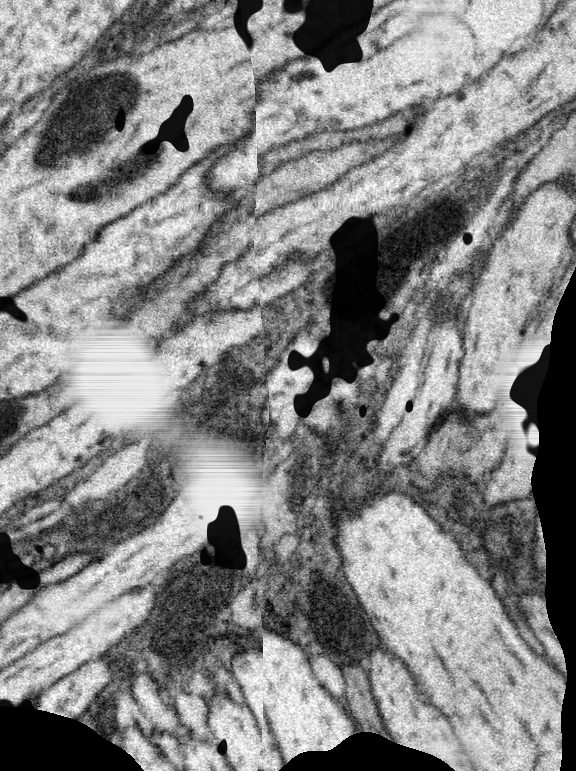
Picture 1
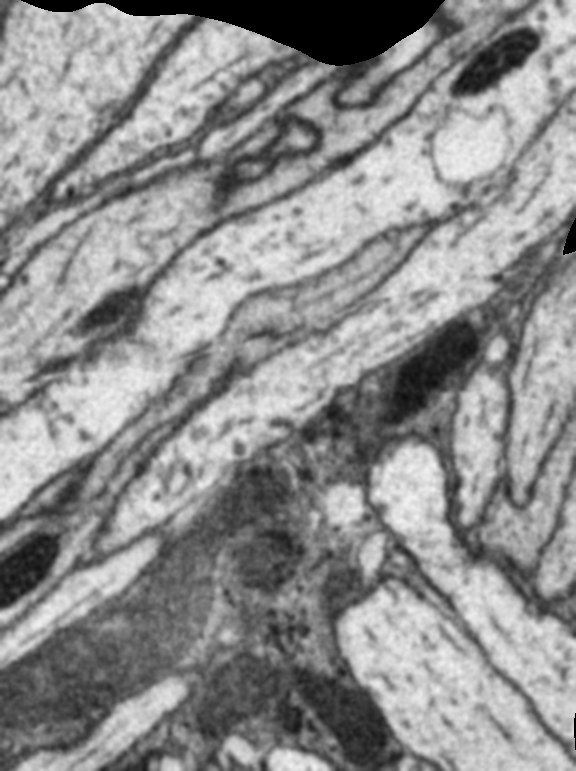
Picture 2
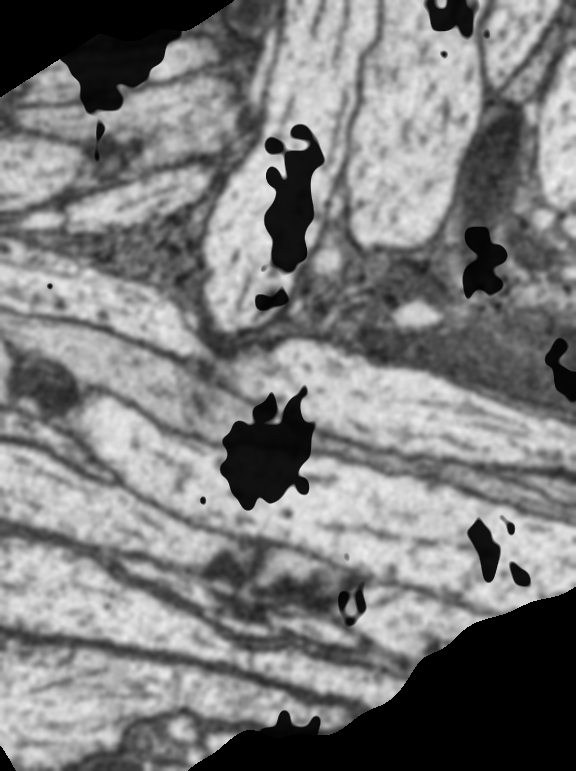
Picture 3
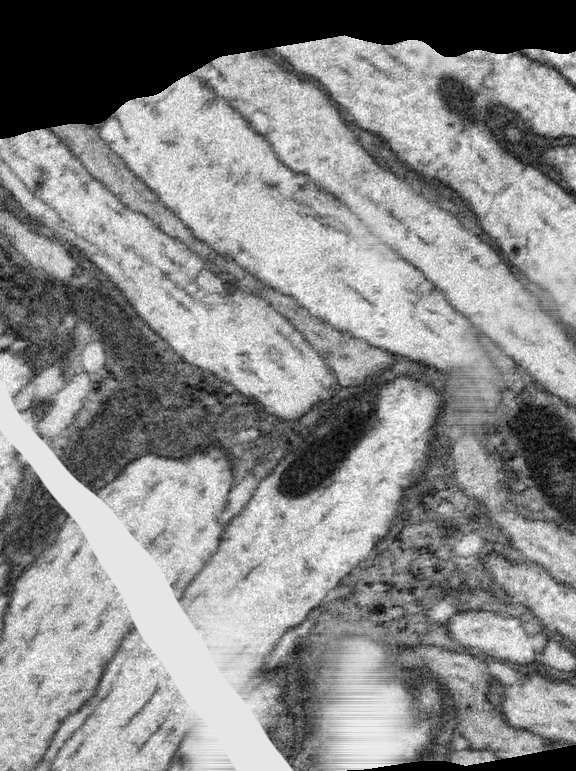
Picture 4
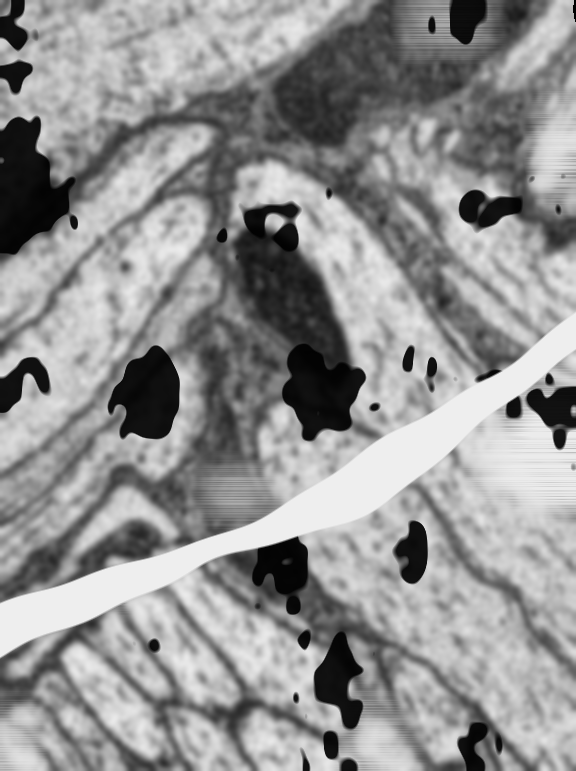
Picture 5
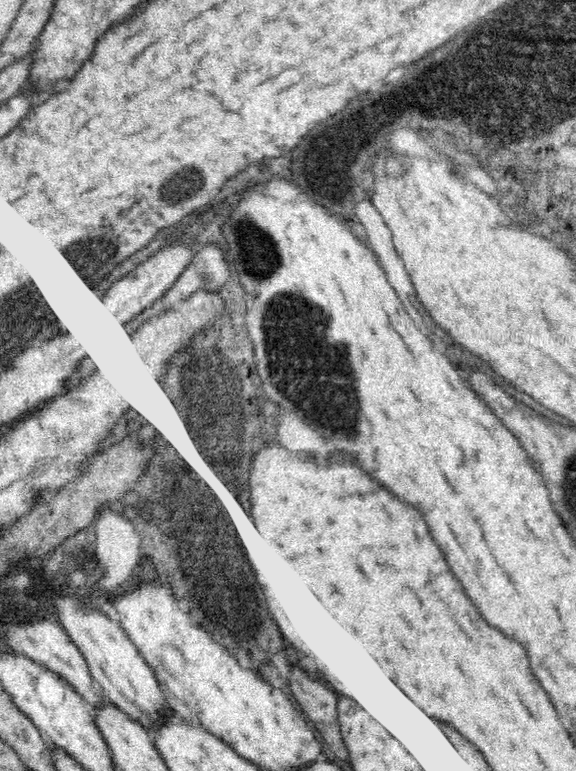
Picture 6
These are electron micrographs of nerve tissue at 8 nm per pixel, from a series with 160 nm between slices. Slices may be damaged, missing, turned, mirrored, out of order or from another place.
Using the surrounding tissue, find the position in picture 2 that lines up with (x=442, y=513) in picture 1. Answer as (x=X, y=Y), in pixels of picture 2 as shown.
(x=476, y=641)

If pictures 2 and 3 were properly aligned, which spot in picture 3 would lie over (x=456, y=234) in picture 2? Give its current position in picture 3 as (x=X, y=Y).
(x=18, y=300)

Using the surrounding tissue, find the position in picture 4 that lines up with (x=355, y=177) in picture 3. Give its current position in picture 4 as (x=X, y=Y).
(x=186, y=558)

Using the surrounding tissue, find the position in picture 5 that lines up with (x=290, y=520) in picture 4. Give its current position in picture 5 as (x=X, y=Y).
(x=371, y=373)

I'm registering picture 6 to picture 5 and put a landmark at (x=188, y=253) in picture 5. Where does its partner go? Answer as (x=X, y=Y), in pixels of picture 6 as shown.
(x=224, y=328)

